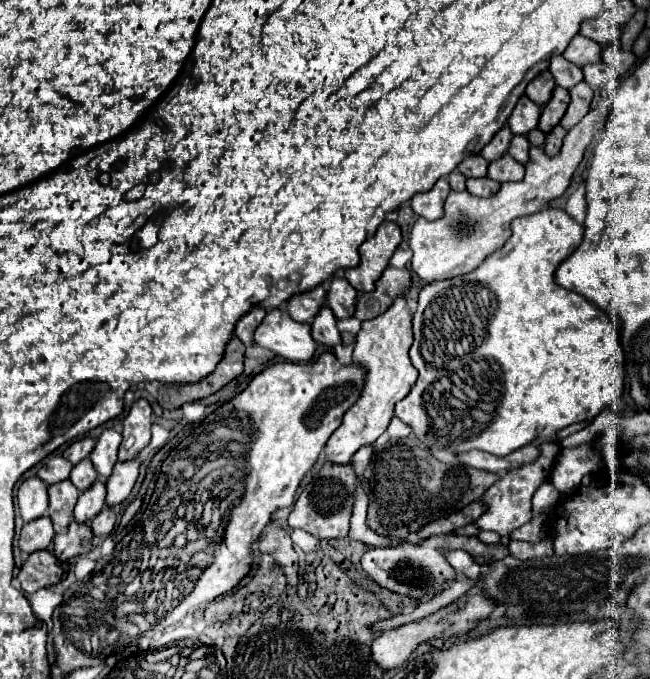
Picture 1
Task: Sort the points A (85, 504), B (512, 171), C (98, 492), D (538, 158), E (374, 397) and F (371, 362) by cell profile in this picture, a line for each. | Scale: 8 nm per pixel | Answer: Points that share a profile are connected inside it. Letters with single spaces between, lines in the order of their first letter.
A C
B
D
E F

